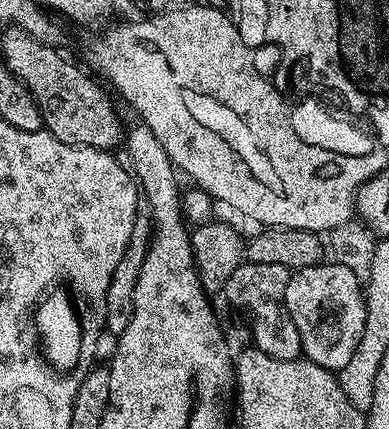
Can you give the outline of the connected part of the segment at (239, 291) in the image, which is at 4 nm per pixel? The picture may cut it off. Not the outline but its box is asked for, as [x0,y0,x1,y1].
[222,261,301,361]

